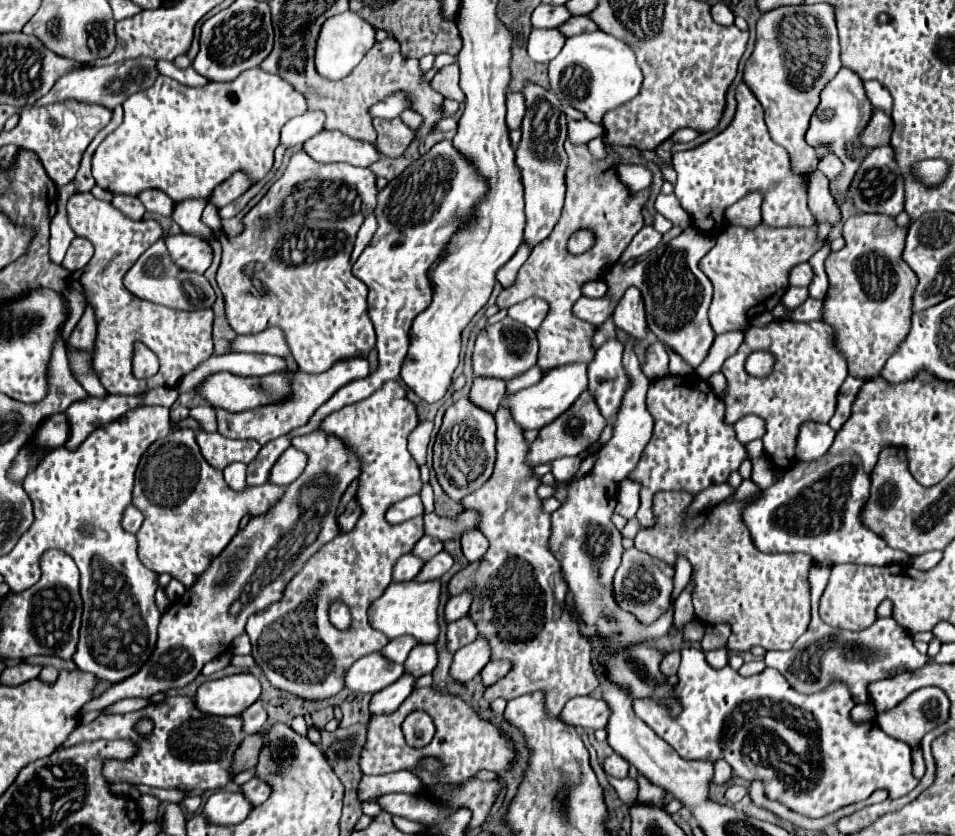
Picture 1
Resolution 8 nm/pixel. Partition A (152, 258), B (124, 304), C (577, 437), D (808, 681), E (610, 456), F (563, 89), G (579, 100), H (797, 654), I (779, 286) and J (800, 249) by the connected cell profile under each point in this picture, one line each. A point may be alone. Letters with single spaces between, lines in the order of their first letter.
A
B
C
D H
E
F G
I J

